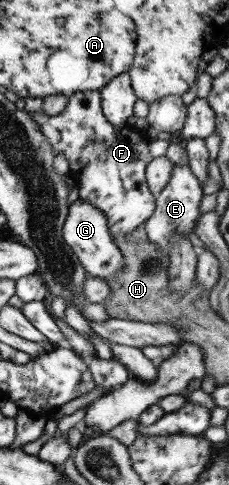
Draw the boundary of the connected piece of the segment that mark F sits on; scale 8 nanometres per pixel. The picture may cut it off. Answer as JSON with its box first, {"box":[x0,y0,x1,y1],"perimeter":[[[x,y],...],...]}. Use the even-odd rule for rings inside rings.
{"box":[29,90,155,237],"perimeter":[[[99,90],[76,92],[67,97],[67,102],[62,112],[50,116],[41,111],[29,113],[36,125],[40,126],[40,133],[44,134],[46,142],[50,142],[54,155],[61,153],[68,161],[68,174],[78,186],[79,197],[99,211],[104,213],[108,231],[112,237],[123,237],[136,226],[146,222],[155,209],[155,197],[148,192],[145,183],[145,167],[152,159],[148,151],[149,139],[144,136],[141,129],[128,124],[110,125],[100,107]]]}

